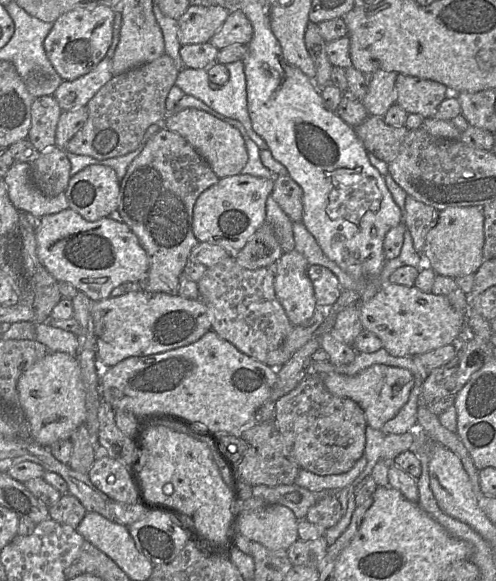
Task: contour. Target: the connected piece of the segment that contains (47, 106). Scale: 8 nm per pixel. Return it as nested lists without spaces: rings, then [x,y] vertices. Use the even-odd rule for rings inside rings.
[[[53,95],[34,98],[27,139],[40,152],[55,146],[55,133],[62,110]]]

